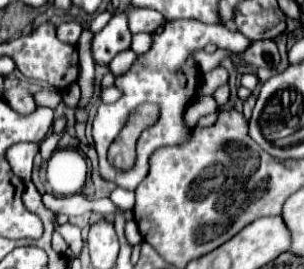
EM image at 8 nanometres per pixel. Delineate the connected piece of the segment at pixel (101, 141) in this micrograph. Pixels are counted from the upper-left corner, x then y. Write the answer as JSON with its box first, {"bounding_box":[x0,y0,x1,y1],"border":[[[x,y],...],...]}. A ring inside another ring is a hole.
{"bounding_box":[93,20,249,190],"border":[[[175,20],[175,22],[167,22],[161,34],[153,34],[151,50],[139,56],[139,60],[133,64],[133,68],[125,76],[115,80],[115,86],[121,88],[125,94],[115,104],[101,104],[93,118],[93,138],[95,138],[95,148],[99,154],[99,168],[103,178],[113,180],[115,184],[127,190],[135,190],[137,184],[147,176],[147,170],[149,170],[147,162],[151,152],[155,152],[161,146],[183,144],[191,138],[191,130],[183,124],[183,114],[185,114],[187,102],[195,98],[195,92],[199,86],[199,70],[197,70],[197,64],[193,62],[193,50],[203,48],[205,44],[215,44],[217,48],[225,48],[237,56],[241,56],[249,48],[249,40],[241,32],[231,32],[221,24],[199,24],[199,20]],[[143,102],[159,104],[161,118],[155,126],[147,128],[139,136],[135,166],[131,170],[117,170],[115,166],[107,162],[109,144],[117,138],[117,134],[125,126],[129,112]]]}

